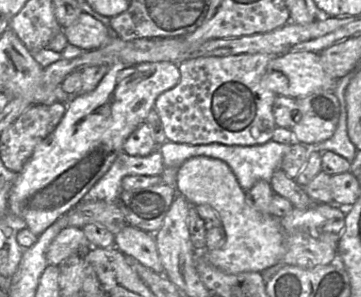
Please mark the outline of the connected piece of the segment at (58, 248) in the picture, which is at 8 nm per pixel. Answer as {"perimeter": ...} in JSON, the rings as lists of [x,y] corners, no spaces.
{"perimeter":[[[67,227],[61,230],[48,247],[46,259],[48,265],[60,266],[71,255],[90,248],[88,238],[78,227]]]}

